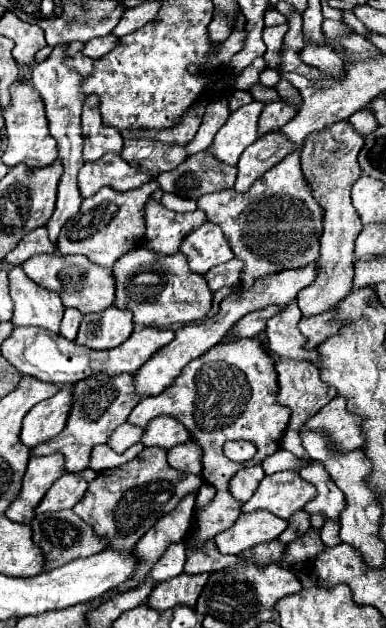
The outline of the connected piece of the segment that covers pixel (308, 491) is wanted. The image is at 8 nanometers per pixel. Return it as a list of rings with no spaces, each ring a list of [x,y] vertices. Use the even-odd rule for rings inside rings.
[[[279,471],[267,475],[255,495],[243,503],[241,513],[255,513],[255,511],[269,511],[281,519],[289,519],[295,511],[303,509],[309,499],[313,499],[317,489],[303,481],[293,471]]]

